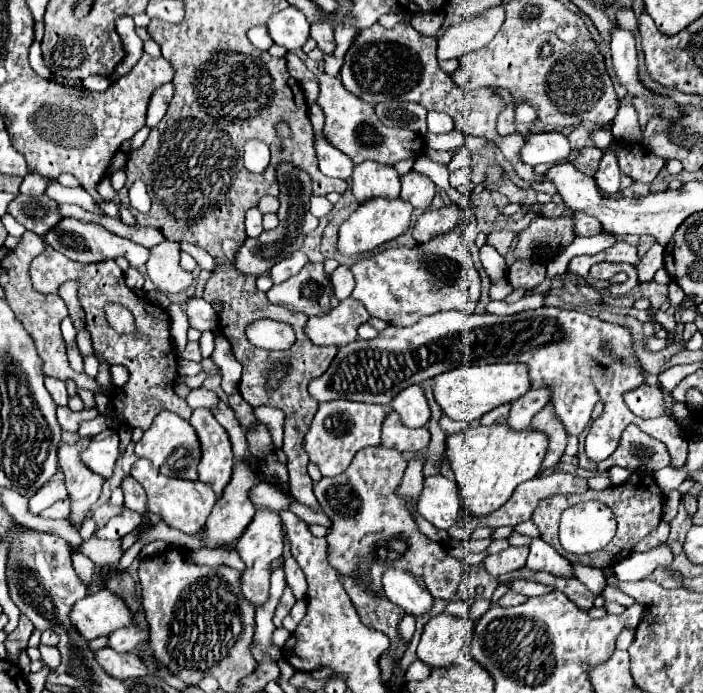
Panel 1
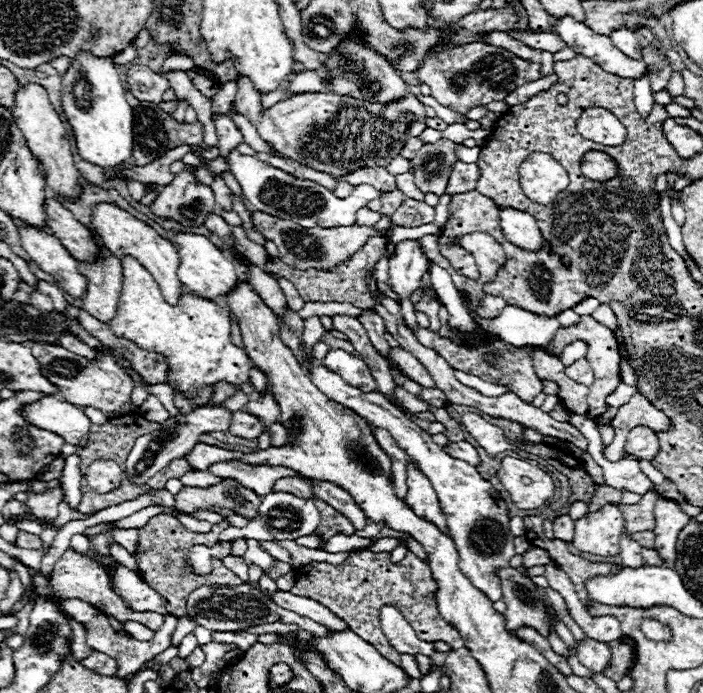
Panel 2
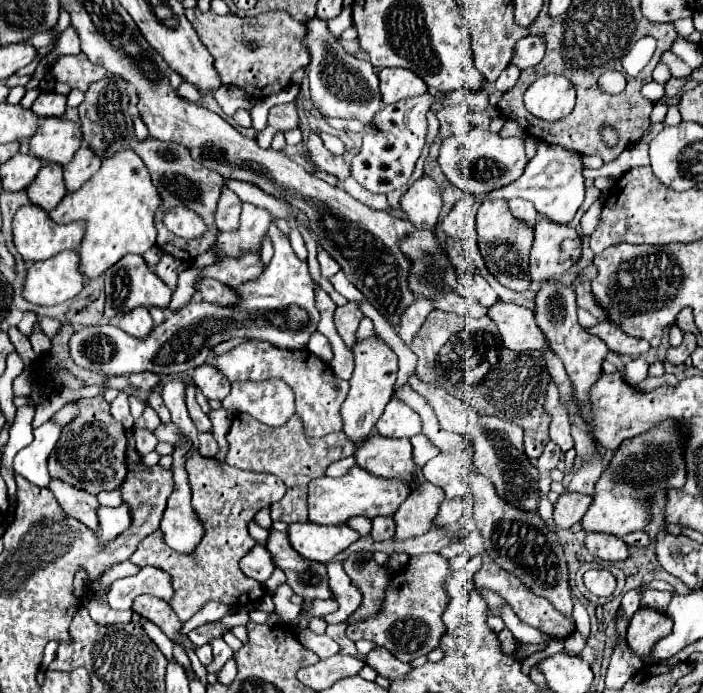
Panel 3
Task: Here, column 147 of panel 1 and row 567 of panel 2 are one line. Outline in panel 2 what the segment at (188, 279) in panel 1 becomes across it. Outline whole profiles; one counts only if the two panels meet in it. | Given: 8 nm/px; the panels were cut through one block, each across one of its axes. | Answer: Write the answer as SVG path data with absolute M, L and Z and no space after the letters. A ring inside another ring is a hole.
M248 540L248 550L246 550L246 554L244 554L244 560L246 560L246 564L258 564L258 566L262 566L264 570L268 570L270 564L272 564L272 556L266 554L266 552L258 546L256 540Z

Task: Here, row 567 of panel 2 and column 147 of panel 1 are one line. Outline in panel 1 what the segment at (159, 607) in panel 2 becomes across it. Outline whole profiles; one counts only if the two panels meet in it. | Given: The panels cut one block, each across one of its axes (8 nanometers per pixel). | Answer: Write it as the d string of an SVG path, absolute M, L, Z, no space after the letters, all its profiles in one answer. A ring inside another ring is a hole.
M168 82L168 84L162 84L160 88L156 88L156 92L152 92L150 102L148 102L148 118L146 118L146 126L154 128L154 126L164 118L172 94L174 94L174 86L172 86L170 82Z

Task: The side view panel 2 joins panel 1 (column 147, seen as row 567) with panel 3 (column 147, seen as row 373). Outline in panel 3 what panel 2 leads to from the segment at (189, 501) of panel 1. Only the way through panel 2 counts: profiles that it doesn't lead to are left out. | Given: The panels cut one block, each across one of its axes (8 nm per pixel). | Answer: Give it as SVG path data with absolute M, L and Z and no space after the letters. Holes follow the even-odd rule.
M138 306L126 314L122 314L122 320L120 320L120 328L136 338L140 336L148 336L148 332L152 330L154 322L148 314L148 308L146 306Z

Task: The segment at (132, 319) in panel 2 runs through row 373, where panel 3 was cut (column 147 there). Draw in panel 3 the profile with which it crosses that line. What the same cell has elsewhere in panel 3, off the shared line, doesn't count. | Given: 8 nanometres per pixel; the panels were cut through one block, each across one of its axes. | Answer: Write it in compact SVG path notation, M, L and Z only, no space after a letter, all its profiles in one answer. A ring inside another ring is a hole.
M122 150L122 152L116 152L116 156L106 158L100 170L80 190L68 192L64 200L56 206L56 210L50 212L50 216L58 224L66 224L72 220L86 220L86 236L78 248L80 270L84 272L86 278L96 278L126 254L144 254L148 248L156 244L158 232L154 226L154 214L158 206L160 206L160 194L152 184L148 168L144 168L144 162L132 150Z

